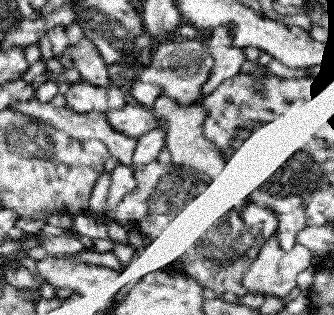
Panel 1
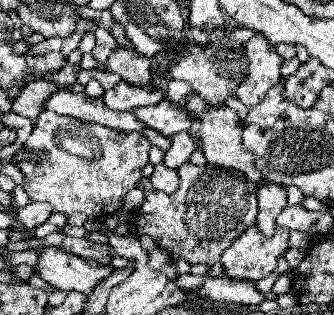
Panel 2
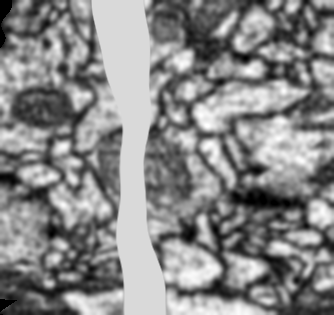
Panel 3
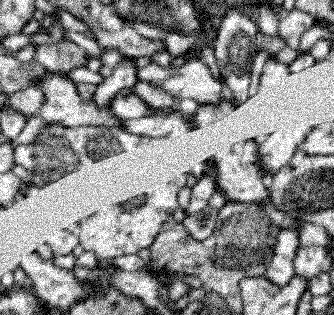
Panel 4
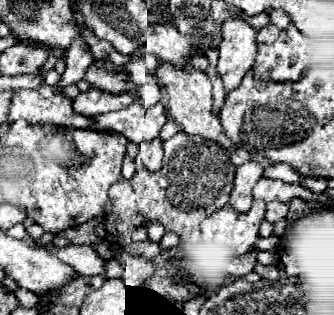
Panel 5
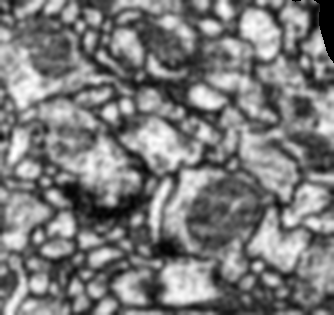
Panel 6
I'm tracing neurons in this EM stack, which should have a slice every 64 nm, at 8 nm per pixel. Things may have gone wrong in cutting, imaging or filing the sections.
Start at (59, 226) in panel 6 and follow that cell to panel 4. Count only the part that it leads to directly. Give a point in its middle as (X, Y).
(62, 243)

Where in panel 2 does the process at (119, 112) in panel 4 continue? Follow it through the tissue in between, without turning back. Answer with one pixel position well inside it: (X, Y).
(124, 97)

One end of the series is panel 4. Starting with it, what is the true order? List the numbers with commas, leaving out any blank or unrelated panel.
4, 5, 2, 1, 3, 6

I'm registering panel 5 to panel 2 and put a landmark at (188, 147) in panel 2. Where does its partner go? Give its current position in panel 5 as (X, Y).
(168, 120)

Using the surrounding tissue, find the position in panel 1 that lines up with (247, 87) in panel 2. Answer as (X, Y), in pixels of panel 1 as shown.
(202, 83)

